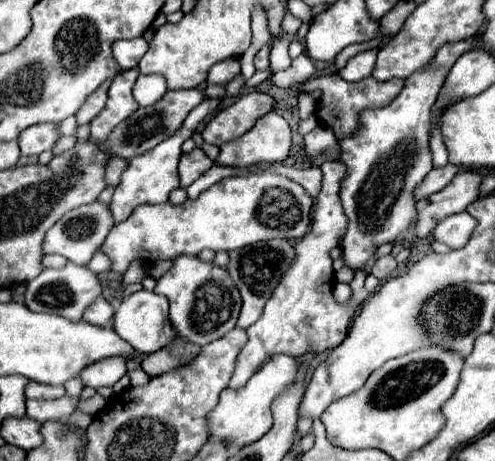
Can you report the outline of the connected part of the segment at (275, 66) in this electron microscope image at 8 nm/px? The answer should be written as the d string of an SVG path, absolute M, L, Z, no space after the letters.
M281 35L281 37L273 37L273 47L271 47L271 55L269 55L269 61L271 61L271 71L283 71L289 67L289 55L287 55L287 45L289 45L289 37L287 35Z

